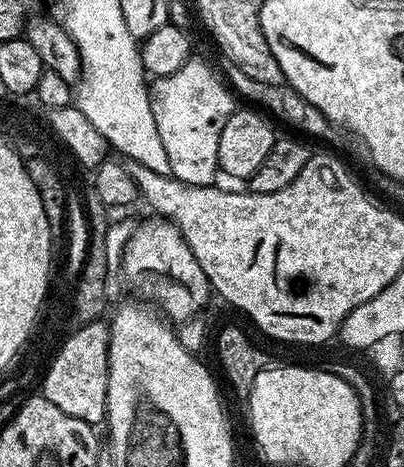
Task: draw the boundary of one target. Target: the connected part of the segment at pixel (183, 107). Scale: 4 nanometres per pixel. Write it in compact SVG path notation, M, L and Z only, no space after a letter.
M191 58L186 61L176 74L157 77L149 85L152 118L156 118L156 134L160 134L160 142L164 146L164 154L168 154L165 167L175 180L192 186L210 186L220 176L218 167L218 151L220 150L220 130L228 122L228 118L236 111L234 96L222 85L222 80L202 60Z

